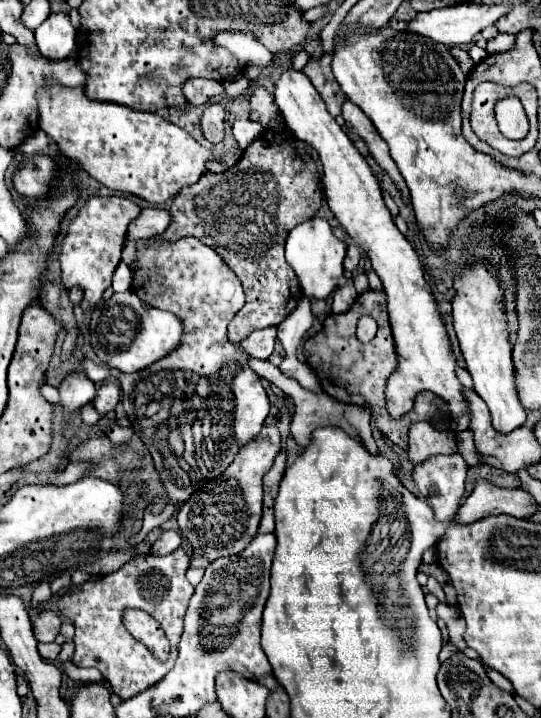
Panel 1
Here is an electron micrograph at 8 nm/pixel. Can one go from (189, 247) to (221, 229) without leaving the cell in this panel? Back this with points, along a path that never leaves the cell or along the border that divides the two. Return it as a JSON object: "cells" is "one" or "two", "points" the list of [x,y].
{"cells":"two","points":[[149,240],[150,242],[177,242],[187,237],[194,237],[206,246],[213,248],[242,283],[245,292],[245,304],[240,310]]}

